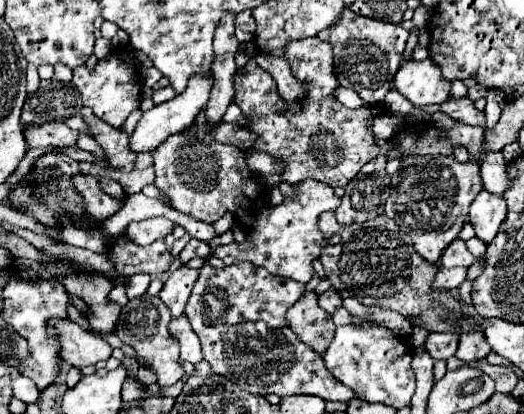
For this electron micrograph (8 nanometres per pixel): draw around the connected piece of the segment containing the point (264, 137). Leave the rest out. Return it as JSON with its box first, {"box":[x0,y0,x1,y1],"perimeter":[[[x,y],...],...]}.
{"box":[234,37,378,187],"perimeter":[[[310,37],[310,39],[300,39],[300,41],[292,41],[286,47],[286,61],[292,67],[294,77],[302,79],[308,83],[308,89],[304,93],[302,99],[298,101],[284,101],[278,91],[276,91],[276,83],[272,79],[272,75],[268,75],[262,67],[256,65],[254,59],[248,61],[246,65],[246,73],[244,75],[236,75],[234,77],[234,87],[236,87],[236,97],[234,103],[242,109],[242,113],[246,115],[250,123],[248,129],[252,129],[258,139],[254,149],[264,151],[274,155],[276,159],[284,161],[284,181],[286,183],[298,183],[306,177],[328,183],[330,187],[346,187],[356,173],[372,159],[376,159],[378,155],[378,145],[374,143],[374,135],[372,129],[368,127],[372,123],[372,113],[368,107],[362,109],[348,109],[342,103],[338,103],[332,97],[332,91],[338,87],[336,75],[334,75],[334,67],[332,67],[332,47],[324,41],[320,41],[318,37]]]}

